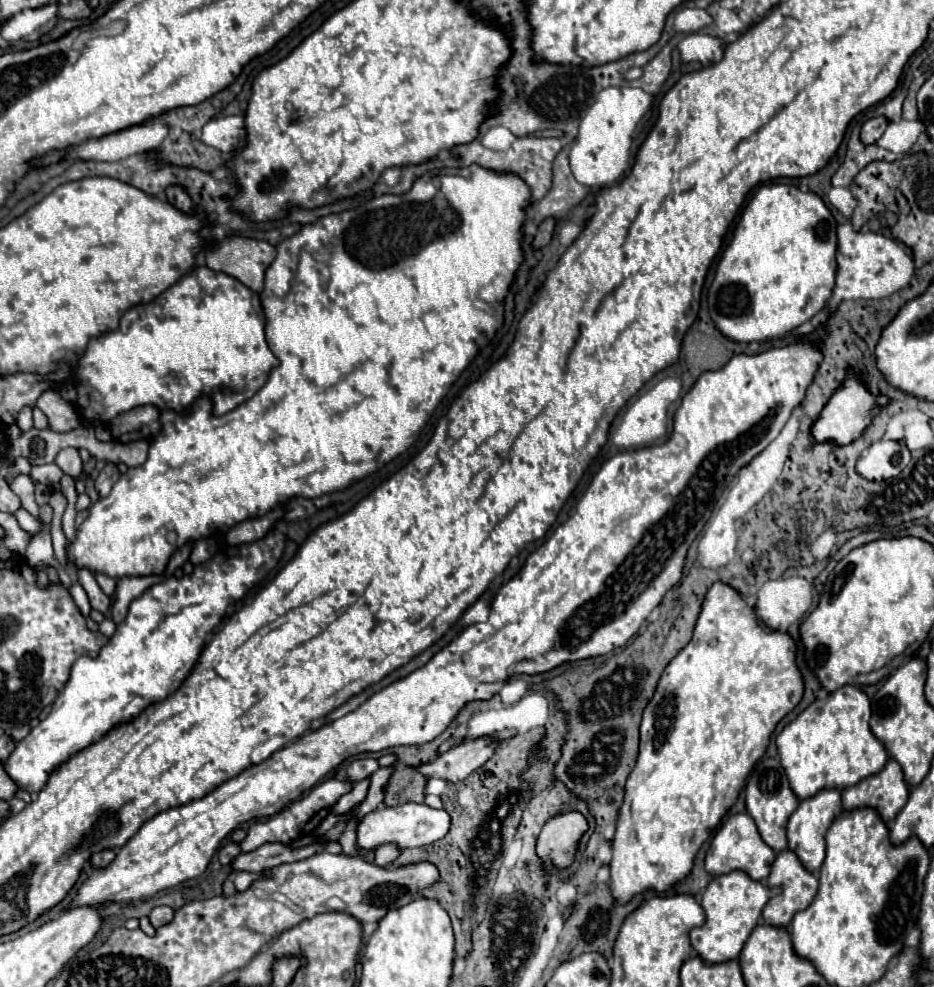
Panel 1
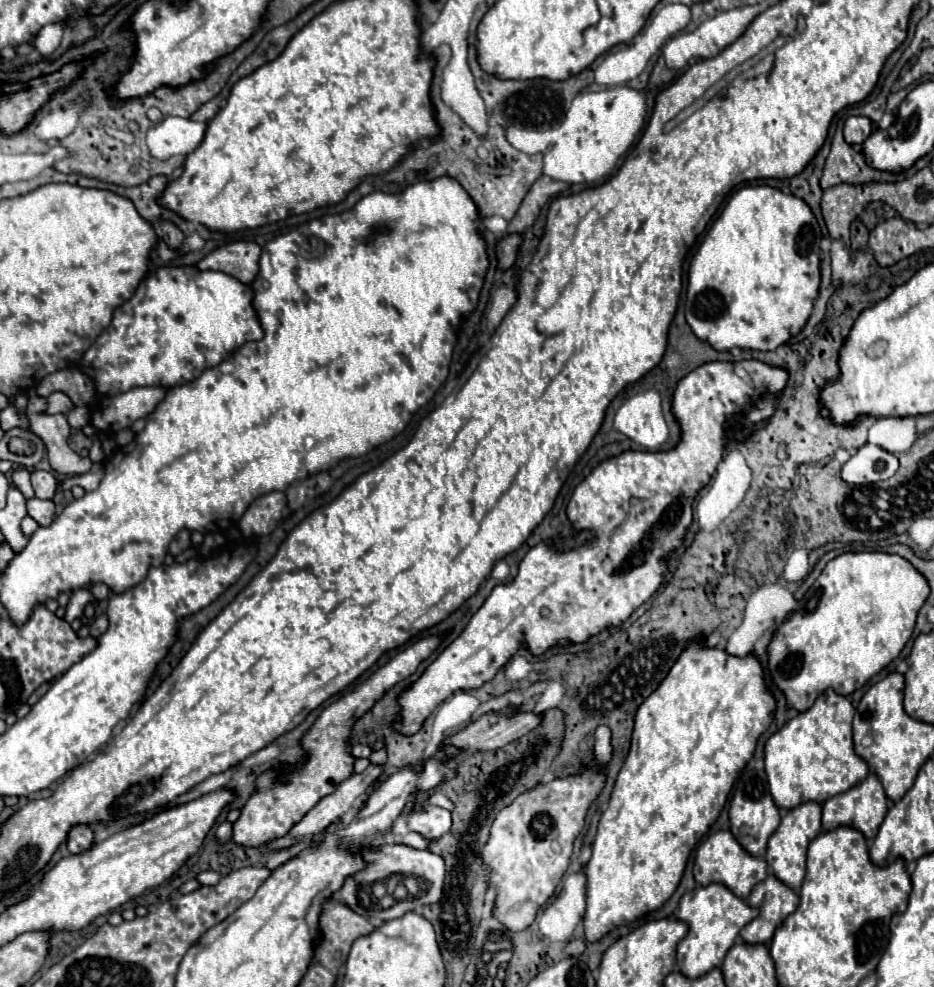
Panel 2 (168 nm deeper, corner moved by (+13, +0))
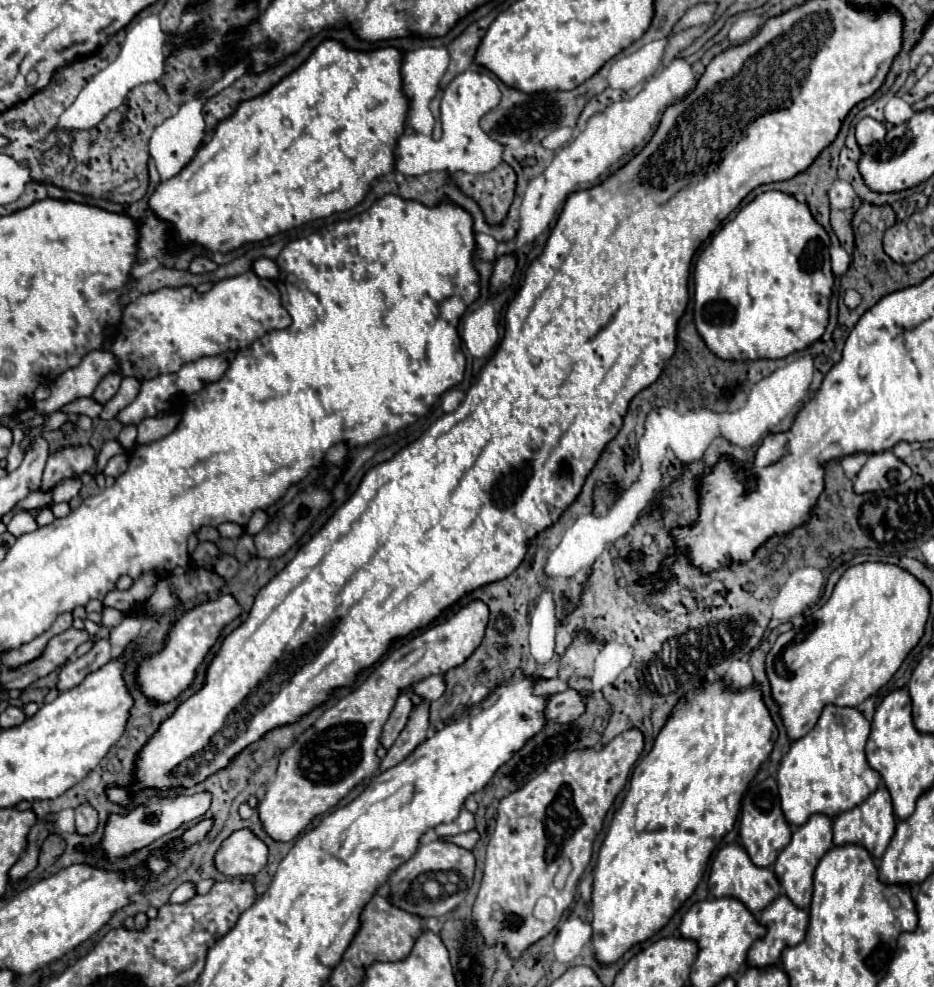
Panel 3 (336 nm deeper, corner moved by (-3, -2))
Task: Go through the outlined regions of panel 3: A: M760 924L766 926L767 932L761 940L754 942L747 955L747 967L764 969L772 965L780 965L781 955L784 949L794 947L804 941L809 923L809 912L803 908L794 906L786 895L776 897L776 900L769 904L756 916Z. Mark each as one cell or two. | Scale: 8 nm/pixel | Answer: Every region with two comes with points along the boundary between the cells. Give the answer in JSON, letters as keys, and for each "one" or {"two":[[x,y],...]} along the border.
{"A":"one"}

